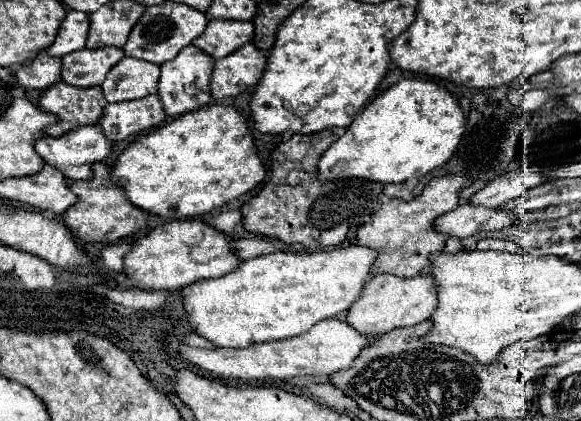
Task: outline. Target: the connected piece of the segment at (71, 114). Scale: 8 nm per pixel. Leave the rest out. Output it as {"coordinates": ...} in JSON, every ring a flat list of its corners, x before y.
{"coordinates":[[65,82,53,84,47,88,39,98,39,110,51,112,59,118,57,124,47,126,47,134,61,136,67,134,71,128,97,124,103,116,107,100,101,92,101,86,91,88,77,88]]}

